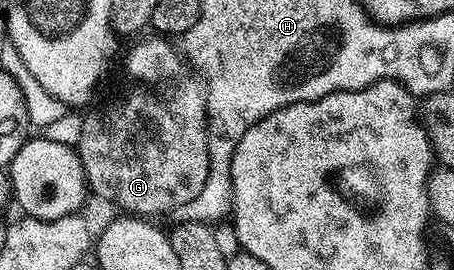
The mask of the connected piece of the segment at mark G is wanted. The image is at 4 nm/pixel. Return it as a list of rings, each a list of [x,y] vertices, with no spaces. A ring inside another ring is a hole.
[[[155,38],[157,40],[145,40],[142,44],[137,44],[129,52],[129,58],[125,62],[125,72],[129,75],[129,80],[133,85],[129,88],[129,93],[122,98],[118,104],[109,104],[102,112],[84,113],[83,116],[83,138],[79,145],[81,154],[81,165],[85,170],[85,180],[88,189],[101,200],[106,200],[109,204],[114,204],[117,208],[122,208],[122,213],[132,214],[137,218],[157,218],[164,212],[176,213],[187,202],[191,202],[203,190],[203,182],[207,182],[209,173],[209,121],[205,114],[205,85],[195,75],[192,68],[183,59],[180,51],[168,44],[165,38]]]

